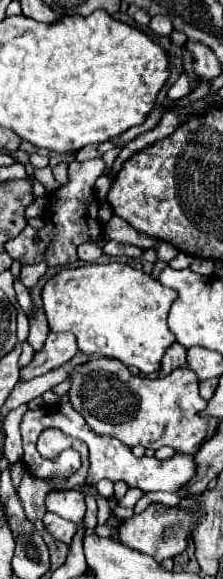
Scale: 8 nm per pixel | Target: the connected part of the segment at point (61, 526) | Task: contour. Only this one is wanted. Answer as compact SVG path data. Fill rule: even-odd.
M52 512L45 513L43 523L44 526L46 526L46 530L48 530L56 540L60 540L60 542L64 542L64 544L70 544L72 536L74 536L76 530L78 530L78 526L76 526L74 522L68 522L68 520L64 520L64 518L60 518L60 516L56 516L56 514Z

